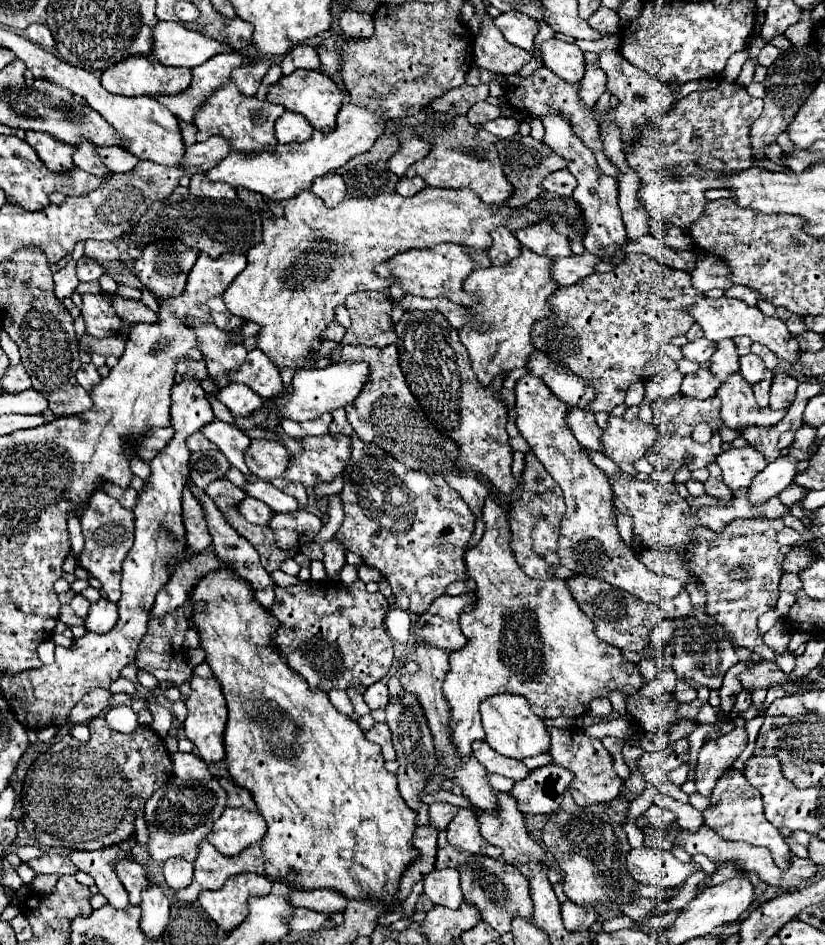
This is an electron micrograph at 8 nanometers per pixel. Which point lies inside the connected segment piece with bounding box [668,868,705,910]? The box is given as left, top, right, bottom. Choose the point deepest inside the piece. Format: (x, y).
(688, 892)

